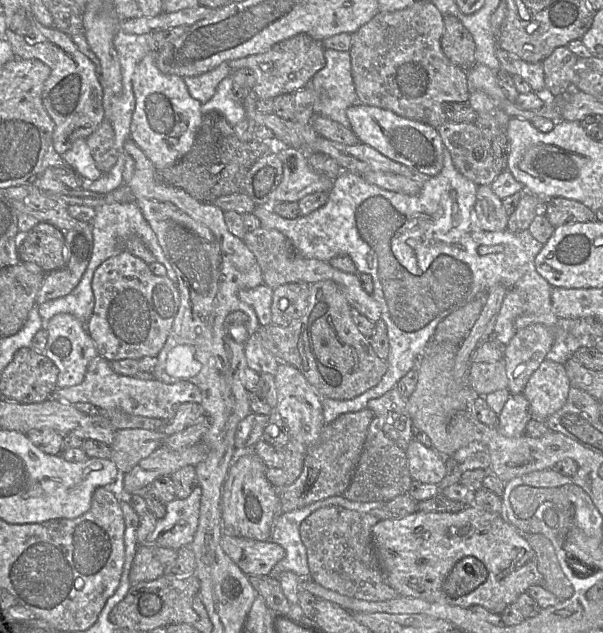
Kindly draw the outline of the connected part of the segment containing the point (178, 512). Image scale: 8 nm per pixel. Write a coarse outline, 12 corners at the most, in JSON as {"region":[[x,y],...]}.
{"region":[[197,486],[186,499],[166,504],[144,544],[175,525],[197,531],[202,490]]}

